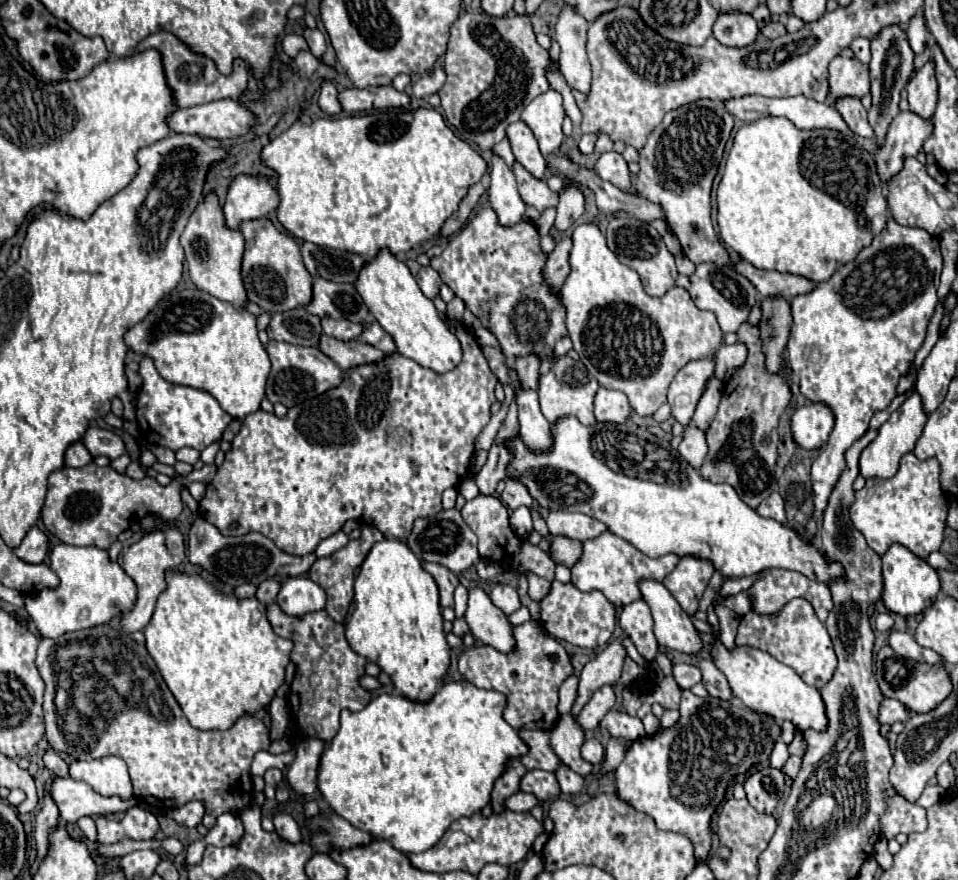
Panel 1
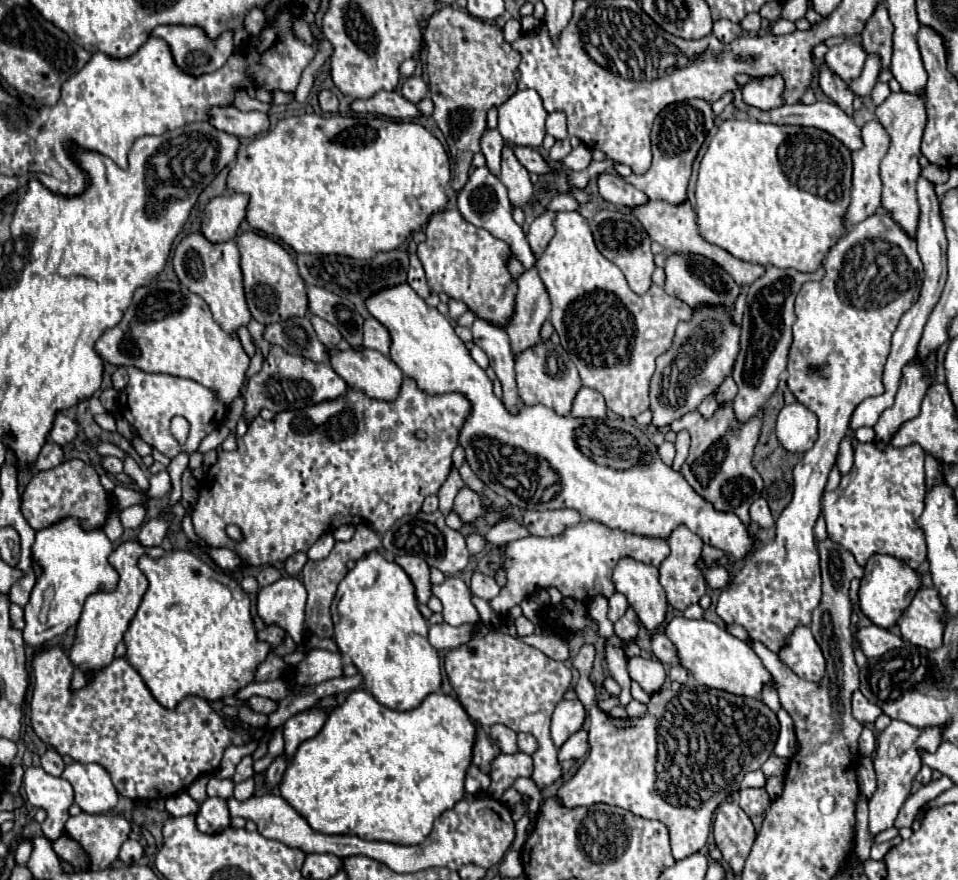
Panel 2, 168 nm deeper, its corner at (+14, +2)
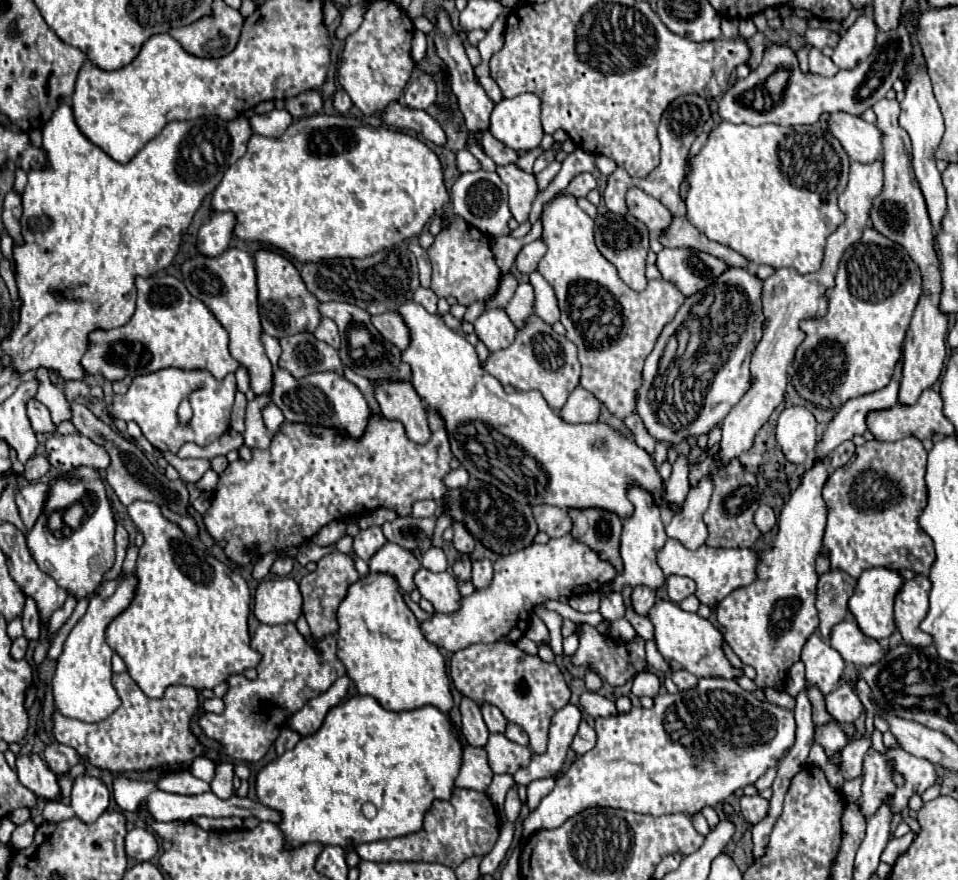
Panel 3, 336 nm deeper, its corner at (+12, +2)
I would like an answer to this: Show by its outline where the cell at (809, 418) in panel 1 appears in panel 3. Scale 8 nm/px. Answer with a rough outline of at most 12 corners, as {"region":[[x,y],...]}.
{"region":[[785,407],[777,443],[791,463],[807,463],[817,421],[807,407]]}

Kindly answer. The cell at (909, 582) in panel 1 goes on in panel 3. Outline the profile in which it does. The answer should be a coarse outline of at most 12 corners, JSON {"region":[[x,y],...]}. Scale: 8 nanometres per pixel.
{"region":[[871,567],[857,579],[849,611],[867,637],[895,631],[893,603],[905,579]]}

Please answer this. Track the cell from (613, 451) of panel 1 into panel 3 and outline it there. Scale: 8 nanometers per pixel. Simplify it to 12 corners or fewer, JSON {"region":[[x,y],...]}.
{"region":[[415,301],[403,363],[471,477],[525,505],[633,515],[665,481],[633,437],[505,393]]}

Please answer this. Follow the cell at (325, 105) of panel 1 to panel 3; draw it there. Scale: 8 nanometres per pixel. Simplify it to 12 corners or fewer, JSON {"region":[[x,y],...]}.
{"region":[[343,89],[335,93],[333,107],[335,111],[347,113],[351,105]]}

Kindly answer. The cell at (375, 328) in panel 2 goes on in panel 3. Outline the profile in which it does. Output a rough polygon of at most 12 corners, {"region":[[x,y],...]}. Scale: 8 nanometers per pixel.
{"region":[[395,311],[371,317],[371,323],[401,351],[409,331]]}

